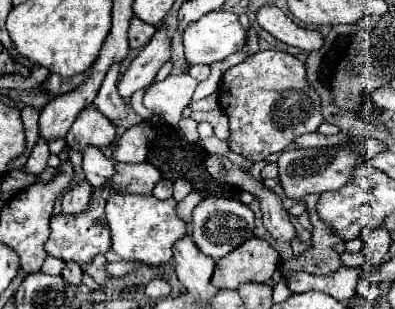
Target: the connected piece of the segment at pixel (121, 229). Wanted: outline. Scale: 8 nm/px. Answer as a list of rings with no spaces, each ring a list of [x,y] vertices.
[[[113,193],[107,199],[107,223],[111,229],[111,241],[115,253],[125,261],[139,261],[147,265],[161,265],[173,257],[173,245],[187,235],[187,223],[175,211],[177,201],[169,197],[161,201],[153,195]]]

